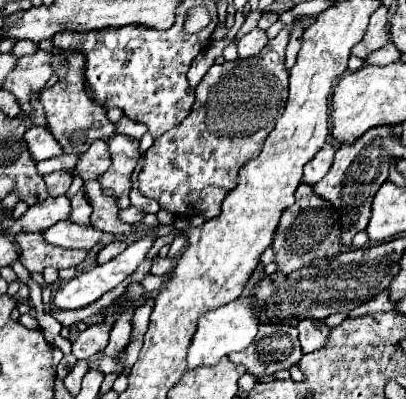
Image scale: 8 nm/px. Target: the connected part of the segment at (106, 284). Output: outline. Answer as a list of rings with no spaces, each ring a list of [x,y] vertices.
[[[144,235],[140,239],[136,239],[134,243],[130,243],[126,247],[124,253],[120,253],[116,259],[104,263],[104,265],[96,265],[92,271],[88,273],[82,273],[80,277],[74,277],[70,281],[66,281],[56,293],[54,293],[54,305],[56,309],[82,309],[82,307],[88,307],[92,301],[100,299],[106,291],[114,289],[118,283],[122,283],[128,275],[132,275],[136,271],[136,267],[148,257],[148,251],[154,243],[154,237],[152,235]]]

